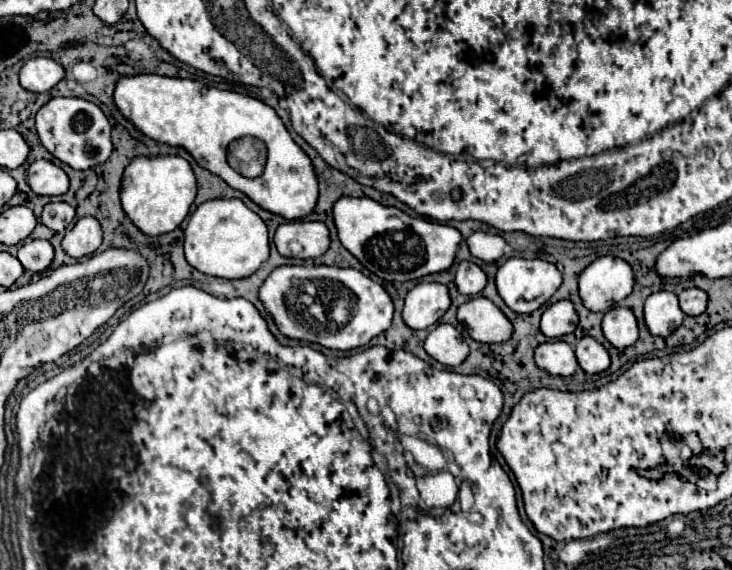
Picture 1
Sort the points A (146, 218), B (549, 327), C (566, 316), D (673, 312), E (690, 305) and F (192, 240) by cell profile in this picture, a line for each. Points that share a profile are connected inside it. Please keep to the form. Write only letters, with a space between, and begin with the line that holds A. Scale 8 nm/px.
A
B C
D
E
F

